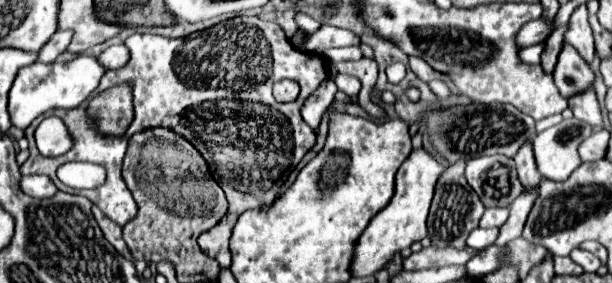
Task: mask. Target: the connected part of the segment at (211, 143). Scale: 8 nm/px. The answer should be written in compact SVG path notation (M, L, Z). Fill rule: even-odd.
M236 16L232 20L226 20L226 22L220 22L212 28L206 28L202 32L194 32L186 38L178 38L178 40L168 40L168 38L162 38L162 36L156 36L156 34L132 34L126 38L126 48L130 50L130 60L124 68L118 68L118 70L112 70L112 72L106 72L100 80L100 86L94 94L110 88L110 86L116 86L116 84L122 84L122 82L132 82L134 84L134 120L130 124L130 128L126 130L124 136L100 136L96 134L94 128L90 128L86 124L86 116L84 116L84 108L86 104L80 104L80 108L74 108L72 112L64 110L64 108L56 108L52 110L54 116L62 118L70 136L72 136L72 148L58 156L58 158L48 158L48 156L42 156L34 144L34 130L36 126L44 120L44 116L36 118L26 130L26 138L30 142L30 158L20 166L22 174L28 176L28 174L46 174L48 178L52 178L52 182L58 186L58 190L62 192L74 192L74 194L82 194L86 196L92 204L96 204L110 220L114 220L116 224L124 226L128 220L132 220L132 216L136 214L136 202L130 194L130 190L126 188L124 180L122 180L122 158L124 158L124 152L126 152L126 144L128 140L136 134L136 132L142 132L142 130L148 130L148 128L156 128L156 126L162 126L162 128L168 128L180 136L186 136L186 140L204 156L212 176L216 176L220 188L224 190L226 198L228 198L228 212L224 216L224 220L220 220L220 224L216 224L214 228L210 228L208 232L202 232L200 238L198 238L198 244L202 248L202 252L206 252L208 256L216 258L220 266L230 266L230 248L228 248L228 240L230 240L230 232L232 232L232 226L236 224L238 216L248 210L248 208L260 208L260 206L268 206L272 204L272 200L276 198L278 194L278 188L280 184L288 178L288 174L298 166L298 162L302 160L302 156L314 146L316 142L316 134L314 130L302 122L300 118L300 108L302 104L306 102L306 98L310 96L310 92L314 92L321 82L327 77L327 71L325 67L325 61L322 57L316 54L310 54L308 58L305 58L304 51L293 51L296 49L293 44L286 37L285 33L280 39L280 26L275 22L260 20L258 16ZM282 78L292 78L296 80L298 84L304 80L302 84L302 92L300 96L294 100L294 102L288 102L288 104L278 104L272 96L272 84L276 80L282 80ZM230 98L236 98L236 100L246 100L246 106L242 108L234 108L234 104L226 104L226 110L232 112L228 116L222 116L222 104L198 104L198 102L212 102L212 100L230 100ZM70 160L84 160L84 162L94 162L94 164L100 164L106 168L106 182L104 186L98 186L94 190L70 190L68 186L64 186L58 178L56 178L56 170L58 166L62 166L64 162L70 162Z

